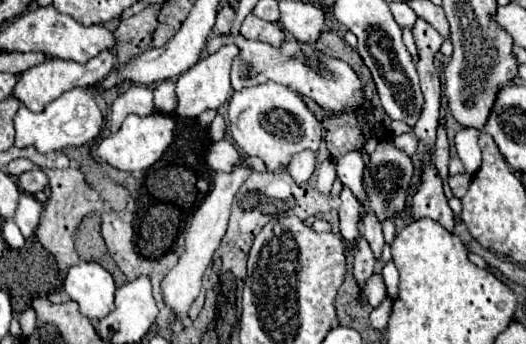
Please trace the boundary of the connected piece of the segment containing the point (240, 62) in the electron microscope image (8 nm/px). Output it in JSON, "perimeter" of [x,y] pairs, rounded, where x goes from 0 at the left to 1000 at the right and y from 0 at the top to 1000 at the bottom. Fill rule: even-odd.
{"perimeter":[[[401,105],[394,116],[394,151],[405,157],[428,128],[451,128],[458,140],[454,163],[443,180],[443,203],[439,203],[443,262],[458,262],[466,250],[485,250],[485,244],[500,244],[508,233],[523,233],[538,250],[557,256],[561,267],[568,267],[576,279],[587,279],[591,291],[599,291],[625,331],[633,331],[633,326],[671,326],[679,308],[694,302],[686,233],[667,203],[667,192],[656,186],[652,174],[625,169],[625,163],[603,151],[591,128],[576,128],[576,122],[565,122],[565,116],[542,116],[538,134],[519,140],[515,128],[470,116],[462,105],[451,105],[451,110]]]}

